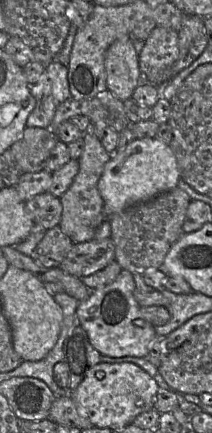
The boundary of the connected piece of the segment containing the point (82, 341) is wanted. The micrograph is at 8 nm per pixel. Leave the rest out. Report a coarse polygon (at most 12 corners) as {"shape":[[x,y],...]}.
{"shape":[[81,326],[63,345],[71,374],[68,392],[100,362]]}

